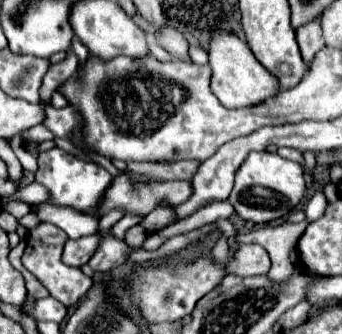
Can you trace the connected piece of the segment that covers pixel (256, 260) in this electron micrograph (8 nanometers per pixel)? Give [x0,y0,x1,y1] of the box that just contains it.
[229,244,269,276]

